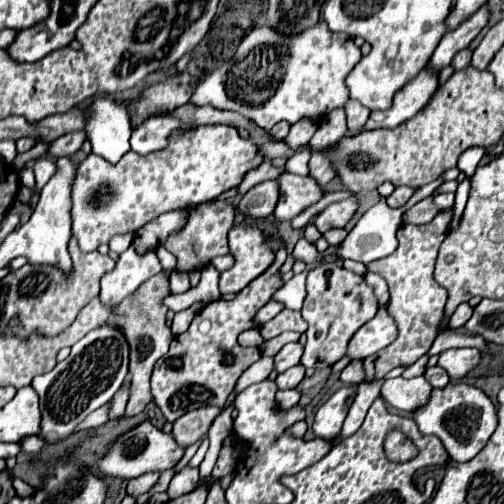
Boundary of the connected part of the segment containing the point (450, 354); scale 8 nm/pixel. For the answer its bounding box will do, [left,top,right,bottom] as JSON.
[438,349,482,381]

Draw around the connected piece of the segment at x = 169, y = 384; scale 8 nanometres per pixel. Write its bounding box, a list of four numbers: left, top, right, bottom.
[152,245,286,423]

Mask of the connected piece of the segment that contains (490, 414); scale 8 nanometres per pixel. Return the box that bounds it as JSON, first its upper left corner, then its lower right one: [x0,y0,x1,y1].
[412,381,498,463]

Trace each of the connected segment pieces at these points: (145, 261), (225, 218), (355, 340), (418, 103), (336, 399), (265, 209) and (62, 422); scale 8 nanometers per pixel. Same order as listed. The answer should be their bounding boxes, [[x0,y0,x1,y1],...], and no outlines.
[[100,245,162,305],[164,199,234,273],[348,309,396,359],[360,69,438,131],[312,387,356,445],[240,181,278,217],[32,327,128,443]]

